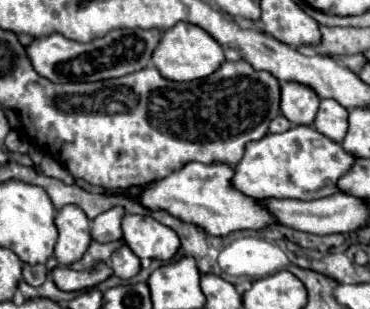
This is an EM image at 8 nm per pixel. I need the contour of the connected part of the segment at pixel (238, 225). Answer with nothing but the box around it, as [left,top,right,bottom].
[139,162,273,236]

